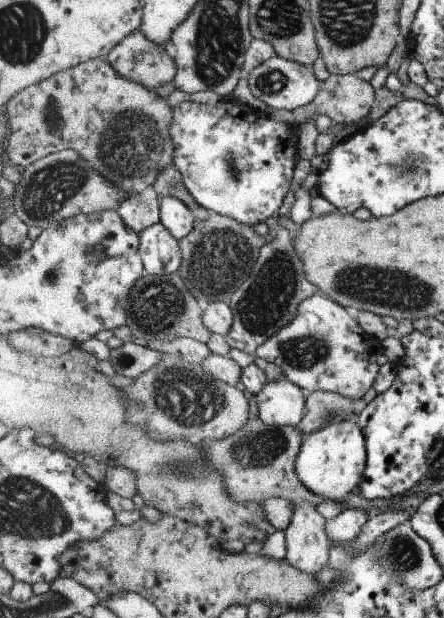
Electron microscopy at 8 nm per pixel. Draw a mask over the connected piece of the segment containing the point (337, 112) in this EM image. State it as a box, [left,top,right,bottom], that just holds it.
[264,74,377,126]

